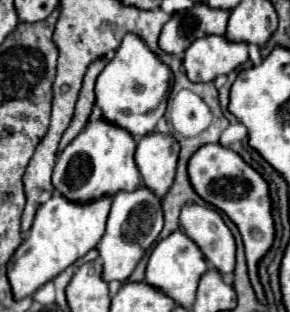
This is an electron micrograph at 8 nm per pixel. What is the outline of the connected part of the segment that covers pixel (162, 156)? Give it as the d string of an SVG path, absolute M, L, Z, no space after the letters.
M150 132L138 138L136 162L142 174L142 180L156 194L166 194L174 182L176 164L180 156L180 144L172 134Z

